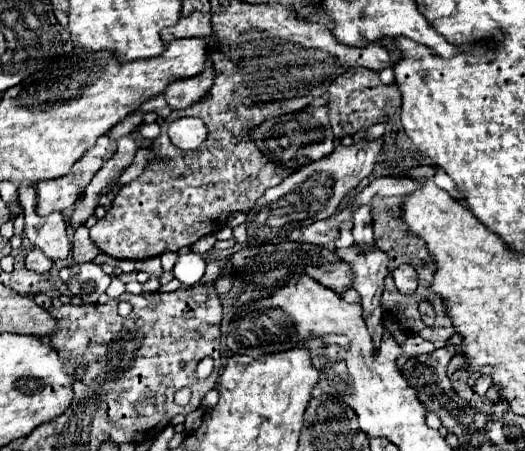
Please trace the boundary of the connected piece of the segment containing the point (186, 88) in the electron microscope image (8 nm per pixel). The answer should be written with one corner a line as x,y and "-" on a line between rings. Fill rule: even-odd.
208,65
200,75
172,81
164,93
170,109
178,111
190,107
192,103
198,103
208,93
208,87
212,87
212,79
214,79
214,69
212,65

